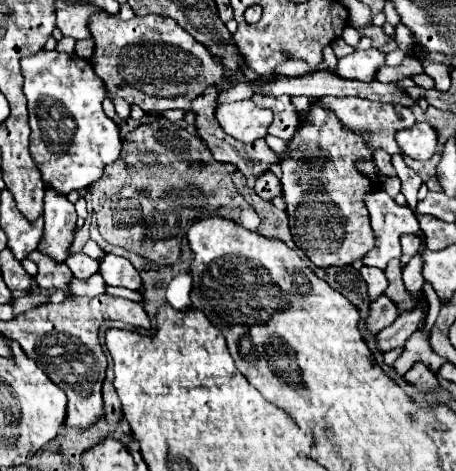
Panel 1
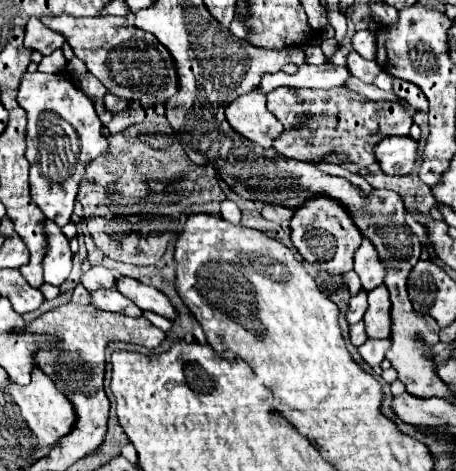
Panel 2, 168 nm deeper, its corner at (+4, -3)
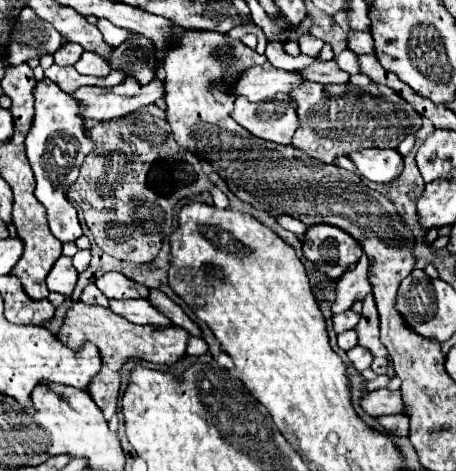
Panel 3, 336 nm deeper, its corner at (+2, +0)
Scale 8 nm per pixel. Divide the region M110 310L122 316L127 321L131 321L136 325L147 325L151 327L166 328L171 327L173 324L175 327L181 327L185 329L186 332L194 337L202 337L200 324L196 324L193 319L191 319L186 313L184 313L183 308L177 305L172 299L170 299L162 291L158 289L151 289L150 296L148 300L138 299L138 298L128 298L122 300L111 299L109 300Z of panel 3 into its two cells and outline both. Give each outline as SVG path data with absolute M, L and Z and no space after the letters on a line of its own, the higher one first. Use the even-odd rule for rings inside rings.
M155 288L151 289L148 300L151 301L155 309L158 309L160 313L166 315L175 327L185 329L188 334L194 337L202 337L200 324L196 324L193 319L184 313L183 308L177 305L165 293Z
M128 298L122 300L109 300L110 310L122 316L127 321L131 321L136 325L147 325L151 327L166 328L171 327L173 323L155 309L150 300Z

